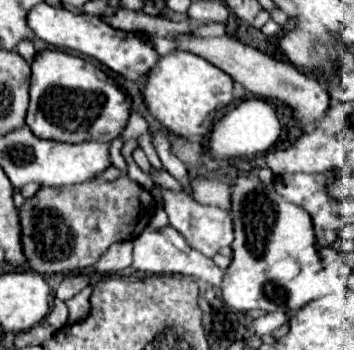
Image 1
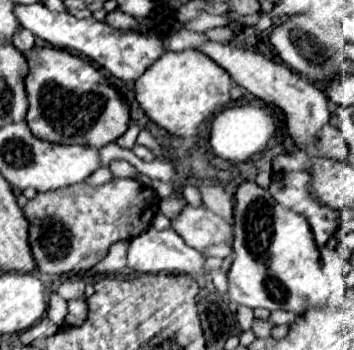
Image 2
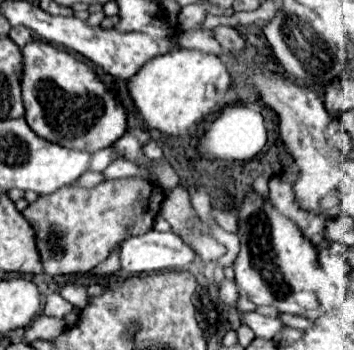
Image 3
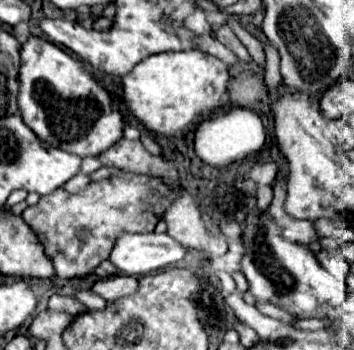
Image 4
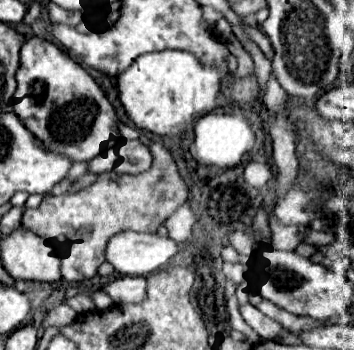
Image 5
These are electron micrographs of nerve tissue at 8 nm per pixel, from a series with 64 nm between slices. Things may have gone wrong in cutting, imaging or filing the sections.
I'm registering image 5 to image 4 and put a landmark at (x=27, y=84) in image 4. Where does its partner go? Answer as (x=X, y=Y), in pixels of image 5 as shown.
(x=27, y=84)

